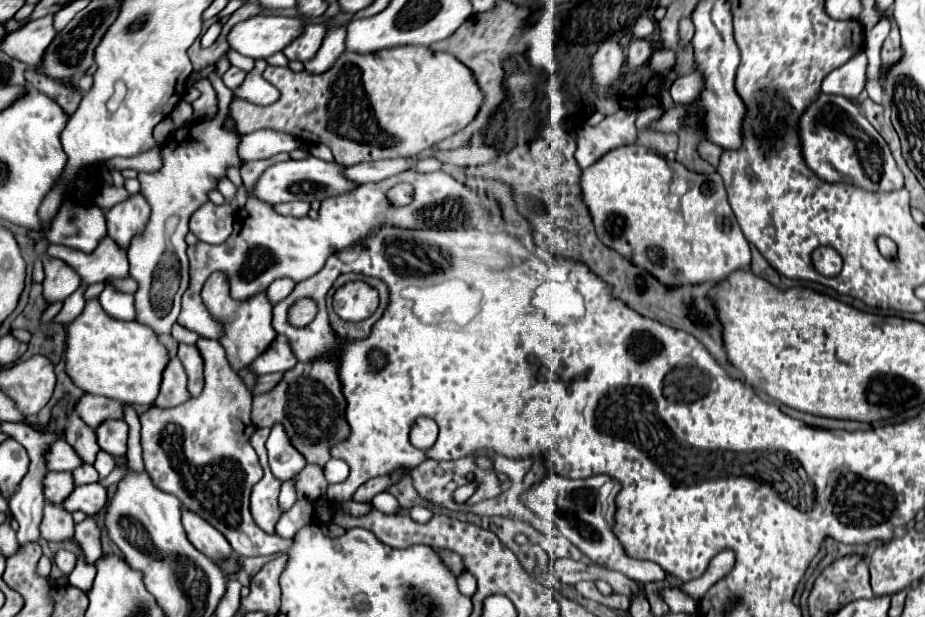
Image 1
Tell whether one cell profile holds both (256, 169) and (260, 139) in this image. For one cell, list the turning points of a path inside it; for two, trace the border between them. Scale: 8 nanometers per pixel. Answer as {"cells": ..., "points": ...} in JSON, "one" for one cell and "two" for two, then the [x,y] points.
{"cells":"two","points":[[242,163],[248,161],[257,161],[260,159],[267,159],[281,152],[289,153]]}

